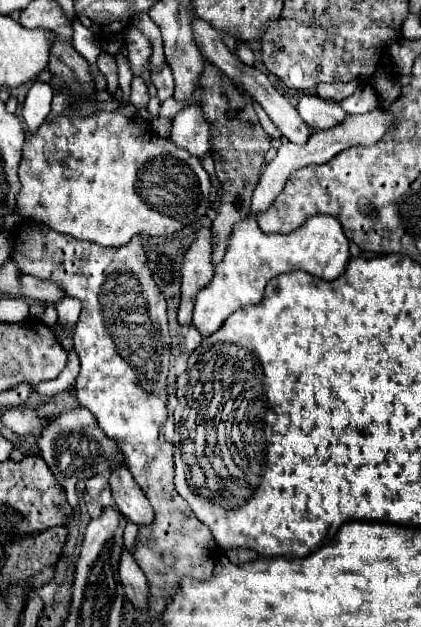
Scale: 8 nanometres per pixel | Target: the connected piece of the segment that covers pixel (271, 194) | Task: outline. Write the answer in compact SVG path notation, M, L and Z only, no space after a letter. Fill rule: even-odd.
M375 109L371 113L365 113L365 115L349 115L341 125L329 129L329 131L315 131L311 135L311 139L303 145L295 145L295 143L283 143L279 149L277 149L277 155L271 163L265 165L261 177L259 177L259 183L255 187L255 193L253 193L253 203L251 203L251 215L257 215L259 211L265 211L271 207L273 199L281 193L287 177L305 167L305 165L321 165L321 163L327 163L329 159L333 159L337 153L341 153L343 149L349 149L349 147L355 147L355 145L375 145L391 127L395 125L395 121L391 119L391 115L387 115L383 109Z

